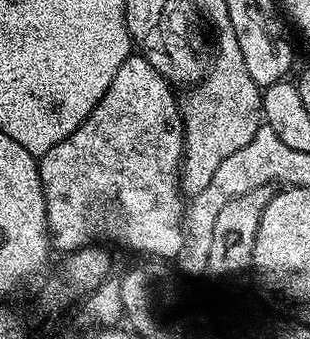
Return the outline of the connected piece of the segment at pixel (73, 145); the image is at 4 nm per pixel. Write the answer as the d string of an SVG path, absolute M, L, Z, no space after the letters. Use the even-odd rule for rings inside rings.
M131 53L124 65L116 69L108 93L88 113L84 125L40 156L38 172L46 202L46 230L55 252L69 253L81 247L119 243L130 251L143 251L158 259L174 261L182 254L186 235L182 231L184 194L179 186L179 168L185 137L180 99L170 90L172 84L161 71L152 69L140 53Z

